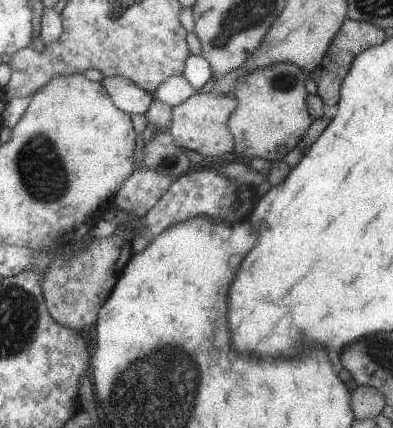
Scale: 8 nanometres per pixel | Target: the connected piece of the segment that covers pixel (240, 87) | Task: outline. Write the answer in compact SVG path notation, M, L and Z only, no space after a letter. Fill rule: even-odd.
M282 62L245 72L233 84L233 97L237 108L228 120L228 129L233 135L233 150L245 158L260 158L266 161L280 161L283 156L305 136L312 123L308 113L305 80L309 76L295 64Z

